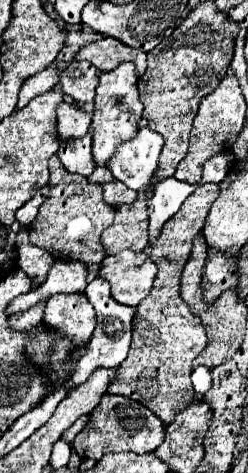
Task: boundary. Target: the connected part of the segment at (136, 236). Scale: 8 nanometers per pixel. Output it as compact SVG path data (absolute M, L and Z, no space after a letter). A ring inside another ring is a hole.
M150 191L138 193L138 199L128 205L120 205L116 209L116 219L102 233L102 245L106 255L116 255L122 249L144 251L148 245L148 213L146 201L150 199Z

